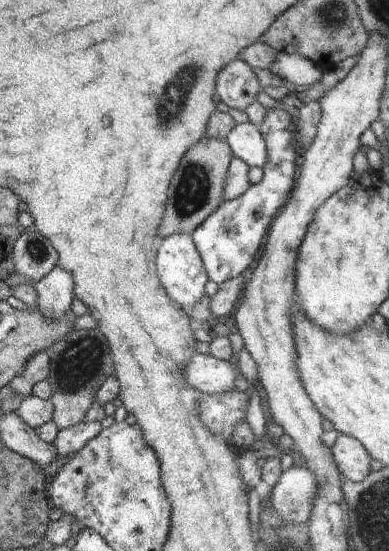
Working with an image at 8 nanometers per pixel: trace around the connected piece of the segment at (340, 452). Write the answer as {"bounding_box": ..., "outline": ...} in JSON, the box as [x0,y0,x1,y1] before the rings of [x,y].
{"bounding_box":[331,434,372,482],"outline":[[[339,434],[331,453],[341,476],[353,482],[360,482],[372,472],[372,457],[357,439],[347,434]]]}

